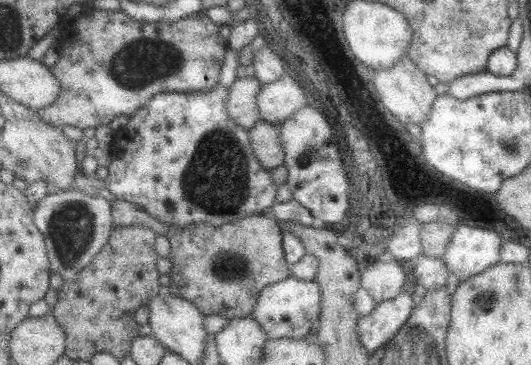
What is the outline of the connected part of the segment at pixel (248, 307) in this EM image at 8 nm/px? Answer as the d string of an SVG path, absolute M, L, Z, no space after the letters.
M269 213L247 216L221 226L208 222L195 222L187 226L170 225L166 237L171 245L171 252L166 257L172 264L169 288L173 295L193 301L204 316L221 314L230 320L250 317L261 291L290 275L291 266L286 261L281 226Z

